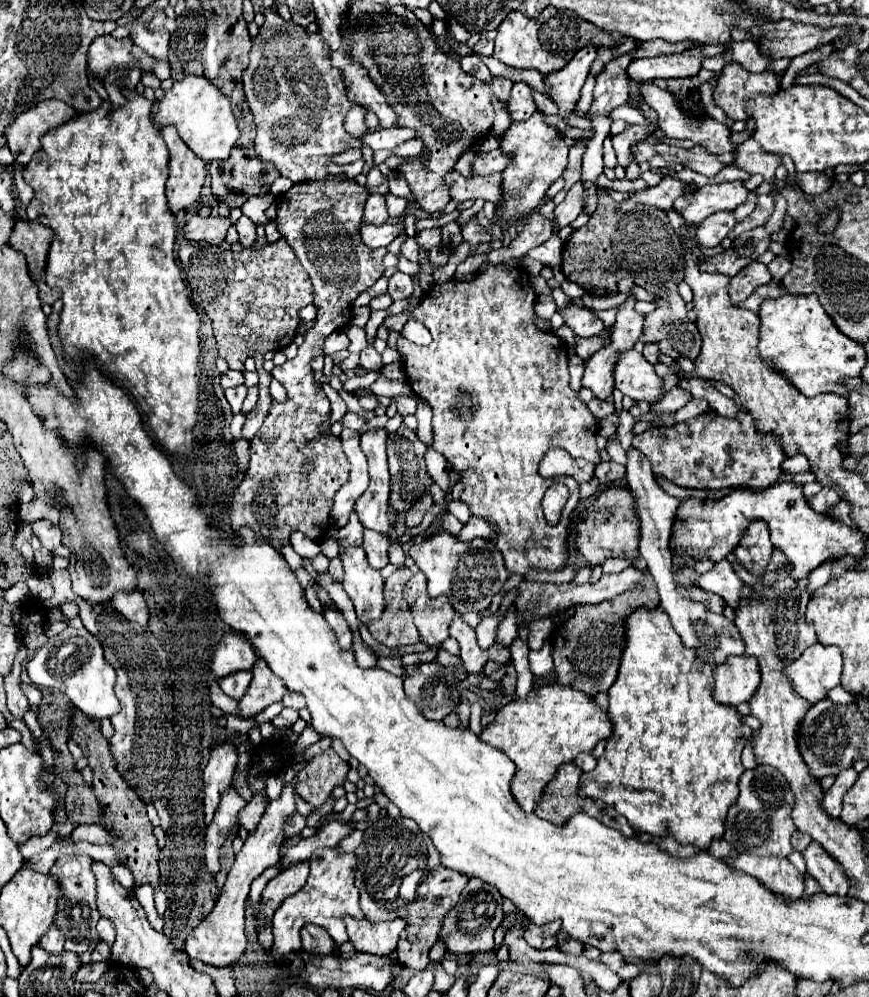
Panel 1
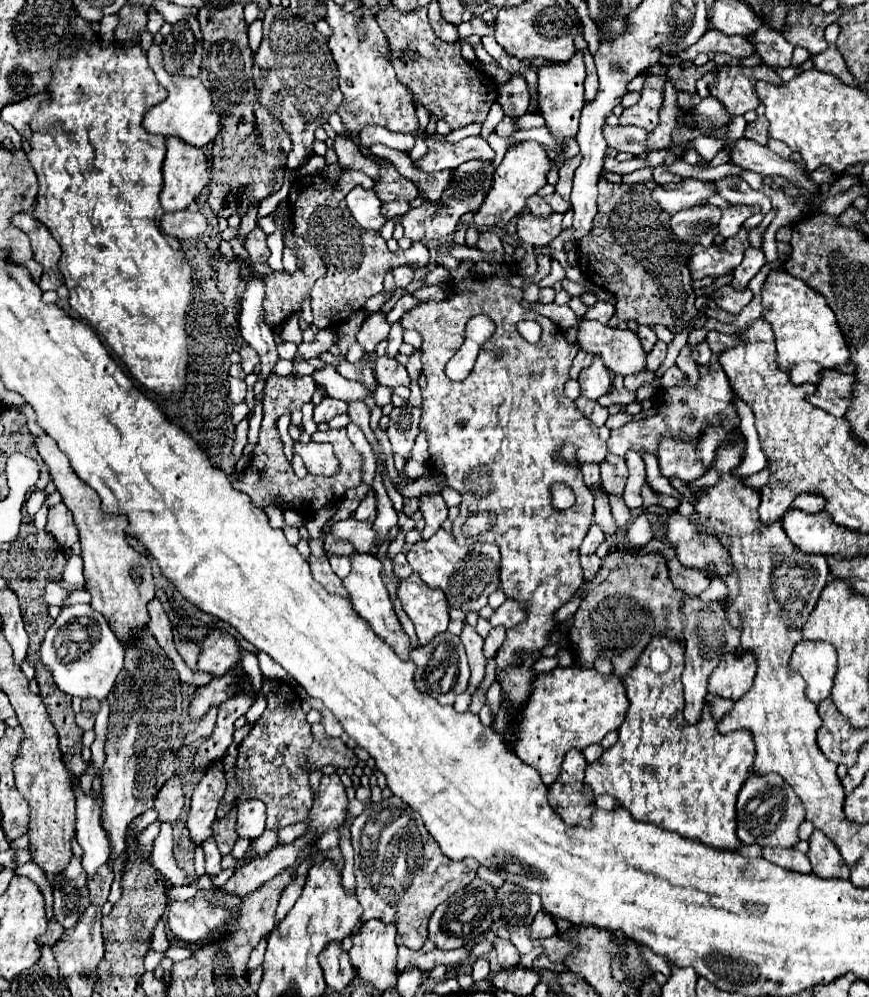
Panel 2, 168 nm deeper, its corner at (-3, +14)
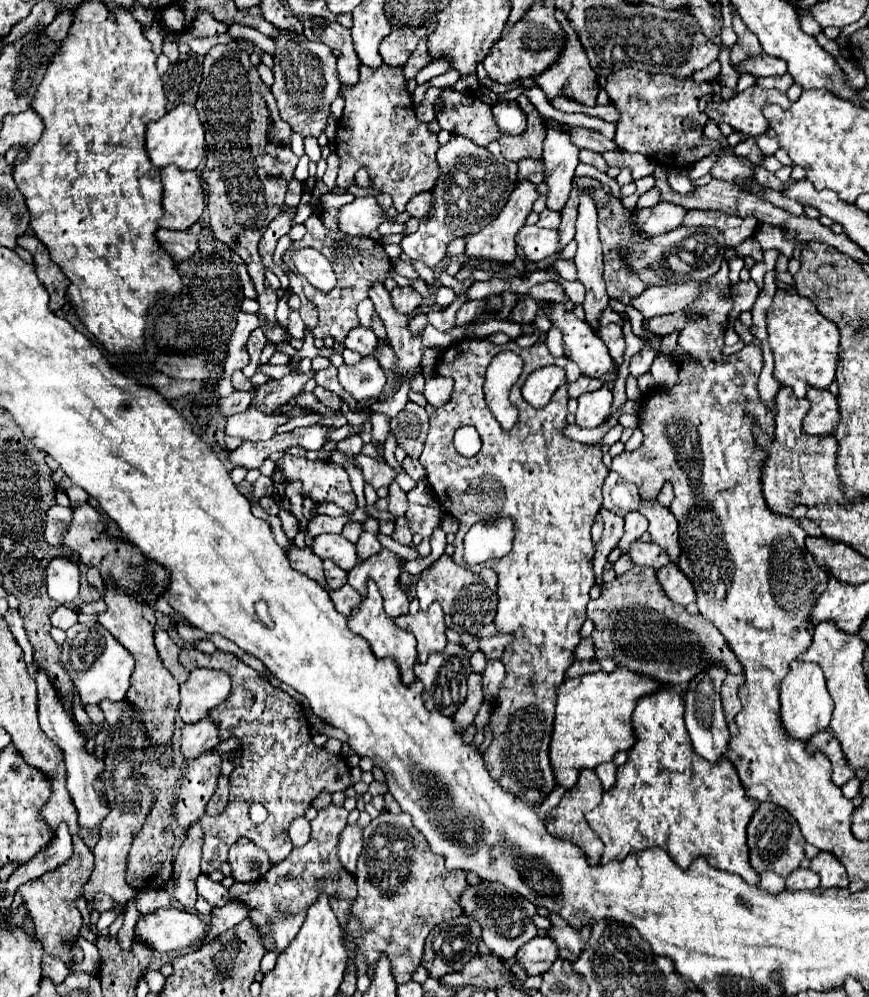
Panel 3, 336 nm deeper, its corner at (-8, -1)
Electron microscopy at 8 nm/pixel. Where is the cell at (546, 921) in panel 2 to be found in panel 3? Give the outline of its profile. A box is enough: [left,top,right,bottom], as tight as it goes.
[516,936,558,976]

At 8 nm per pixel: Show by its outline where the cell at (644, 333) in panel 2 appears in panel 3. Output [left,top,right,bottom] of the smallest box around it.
[630,348,656,378]

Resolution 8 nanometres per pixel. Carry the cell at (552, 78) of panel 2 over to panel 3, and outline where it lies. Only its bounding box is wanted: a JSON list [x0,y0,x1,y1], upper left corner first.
[542,124,580,212]

